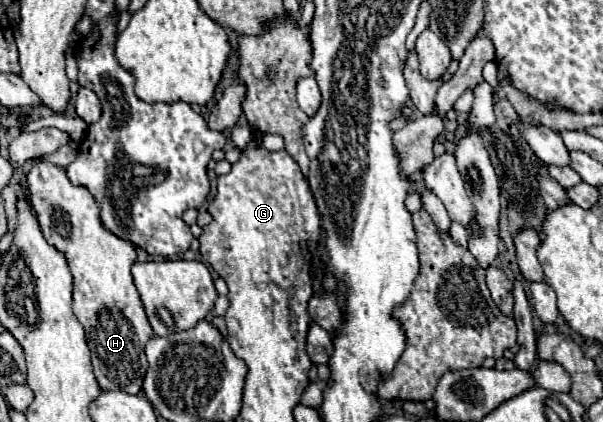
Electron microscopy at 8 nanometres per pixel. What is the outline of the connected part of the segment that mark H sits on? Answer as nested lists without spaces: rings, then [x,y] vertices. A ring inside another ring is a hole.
[[[37,162],[27,176],[27,190],[47,242],[65,254],[75,278],[73,312],[85,328],[99,386],[103,390],[139,394],[147,370],[143,348],[155,334],[131,278],[131,266],[137,260],[135,246],[103,228],[93,196],[87,188],[73,186],[63,168]],[[55,212],[63,212],[65,216],[55,218]]]

